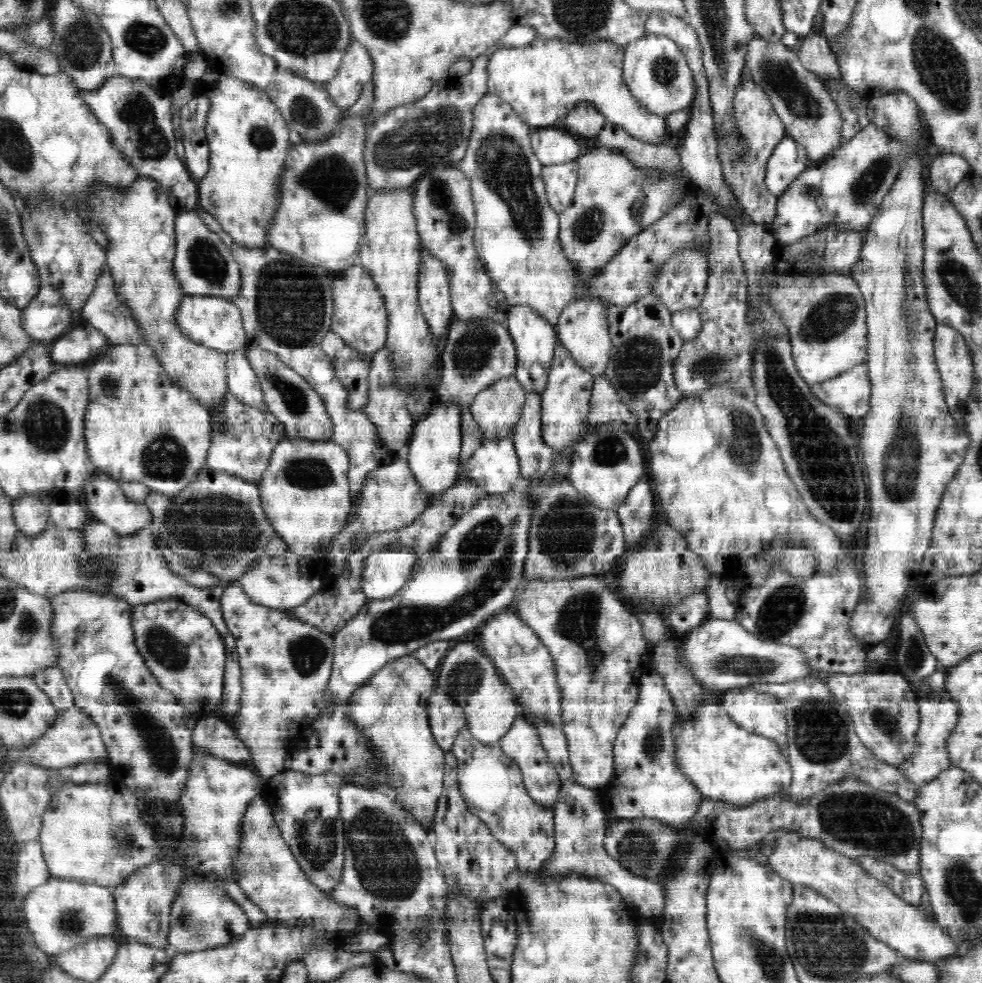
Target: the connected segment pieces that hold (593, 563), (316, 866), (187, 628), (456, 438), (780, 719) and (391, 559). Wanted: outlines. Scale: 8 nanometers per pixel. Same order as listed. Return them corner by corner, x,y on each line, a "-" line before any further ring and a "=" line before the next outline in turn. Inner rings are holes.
570,480
532,481
528,493
532,493
535,500
535,514
530,520
523,583
534,579
553,581
598,575
621,564
628,544
615,509
596,507
=
287,769
277,779
265,782
260,796
271,806
278,830
304,875
327,893
340,883
347,860
346,835
339,807
342,785
343,778
333,772
311,775
=
178,597
154,600
133,606
132,631
138,652
162,688
169,690
184,708
195,715
204,711
209,715
210,712
217,713
223,697
227,652
222,635
208,617
196,610
195,606
181,602
=
438,404
423,418
416,421
413,436
403,453
416,483
424,489
431,503
461,477
462,411
460,404
=
752,687
730,689
721,693
721,703
729,717
750,733
771,738
780,745
782,755
788,758
787,748
787,707
776,695
763,693
=
410,548
382,549
367,556
361,572
363,593
369,600
393,597
411,577
417,556

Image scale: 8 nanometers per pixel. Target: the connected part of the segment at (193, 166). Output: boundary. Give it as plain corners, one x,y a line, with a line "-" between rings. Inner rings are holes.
195,94
180,109
180,128
182,144
184,145
185,168
190,176
199,180
206,176
210,167
210,149
206,140
206,116
210,110
210,98
204,94

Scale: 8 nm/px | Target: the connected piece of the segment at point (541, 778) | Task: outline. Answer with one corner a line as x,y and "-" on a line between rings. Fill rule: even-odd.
518,717
498,743
501,749
520,767
523,783
532,799
542,806
554,808
559,799
561,780
555,771
555,766
549,761
536,727
526,722
526,719

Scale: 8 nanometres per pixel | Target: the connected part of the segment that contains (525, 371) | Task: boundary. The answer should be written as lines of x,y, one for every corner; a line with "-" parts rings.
516,305
509,307
507,312
506,325
509,328
510,336
516,345
516,357
518,365
515,371
515,378
523,386
523,390
530,394
542,395
548,385
548,372
552,366
555,346
558,344
557,329
550,325
546,318
538,314
530,305

